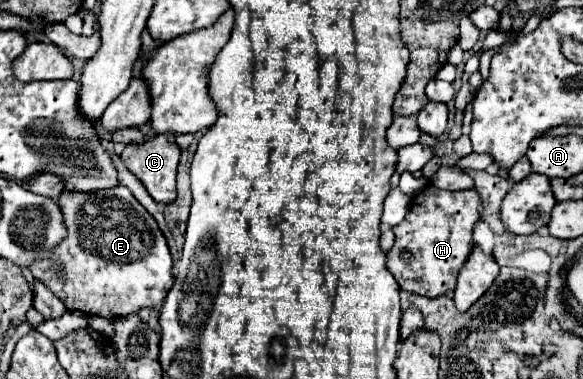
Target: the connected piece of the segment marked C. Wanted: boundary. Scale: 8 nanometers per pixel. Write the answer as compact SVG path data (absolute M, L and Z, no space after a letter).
M172 132L156 134L152 138L146 138L142 144L126 144L126 148L122 152L122 160L128 166L128 170L134 172L142 180L142 184L146 186L150 196L156 202L162 202L162 204L168 204L176 198L178 158L180 158L180 148L176 144L176 134L172 134Z

